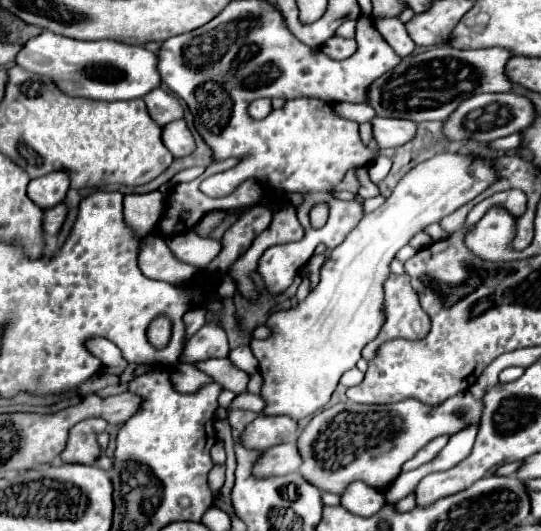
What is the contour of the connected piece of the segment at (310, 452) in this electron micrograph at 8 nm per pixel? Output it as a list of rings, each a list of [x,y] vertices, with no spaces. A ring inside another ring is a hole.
[[[460,391],[458,395],[446,399],[440,405],[426,405],[426,403],[420,403],[418,399],[404,399],[390,405],[356,405],[350,401],[332,405],[324,409],[322,413],[314,415],[314,419],[298,437],[296,443],[298,443],[298,449],[302,449],[302,459],[304,459],[298,471],[302,473],[302,477],[310,479],[310,483],[314,483],[320,491],[328,491],[334,495],[342,495],[352,481],[362,481],[378,491],[380,489],[384,491],[400,475],[402,465],[408,459],[412,459],[426,443],[430,443],[432,439],[440,435],[454,435],[470,425],[480,425],[482,409],[484,409],[484,403],[476,399],[470,391]]]

